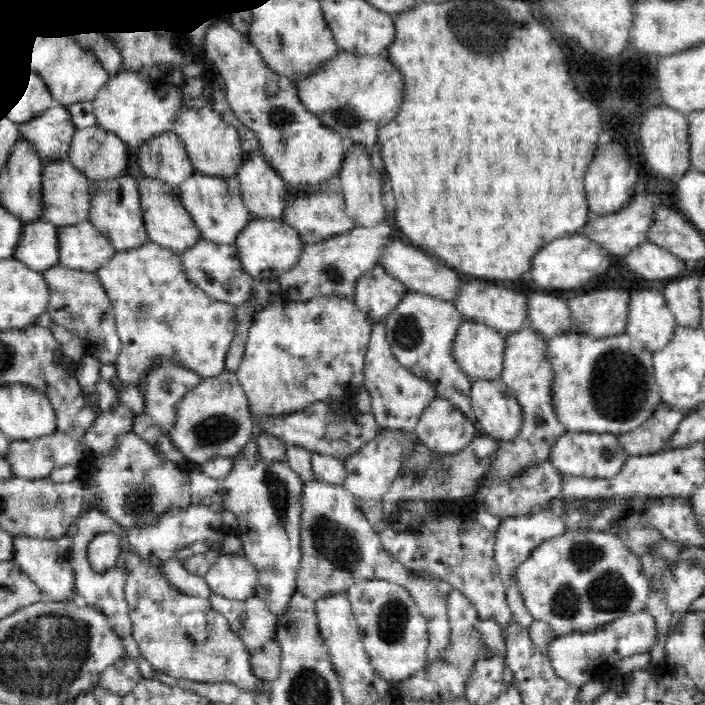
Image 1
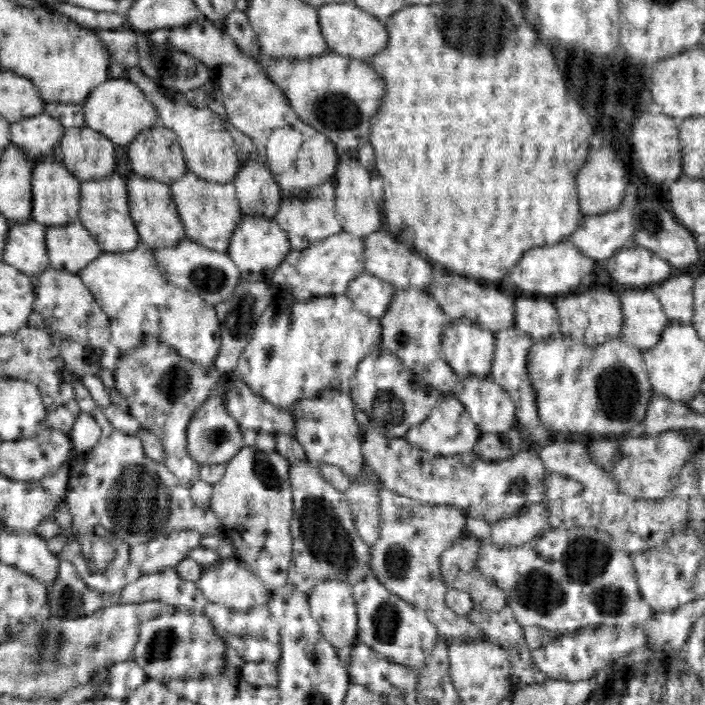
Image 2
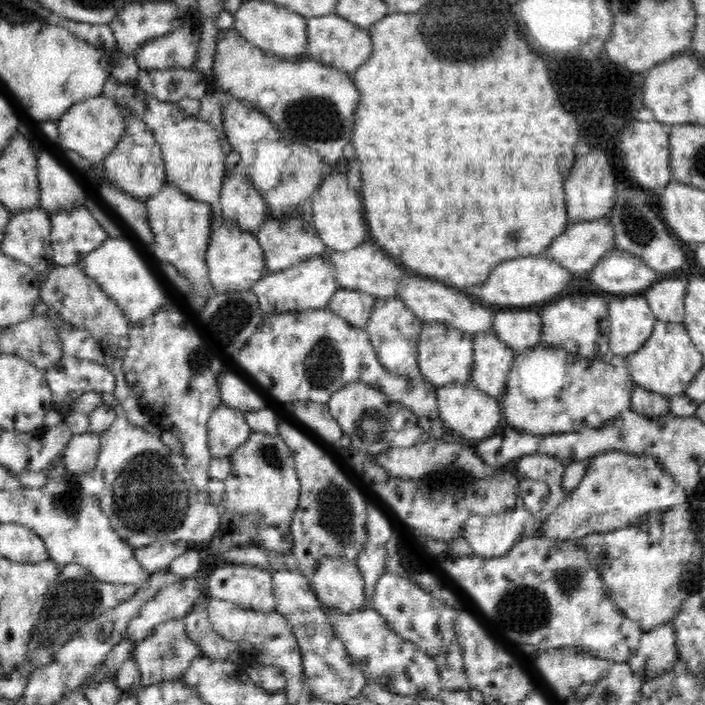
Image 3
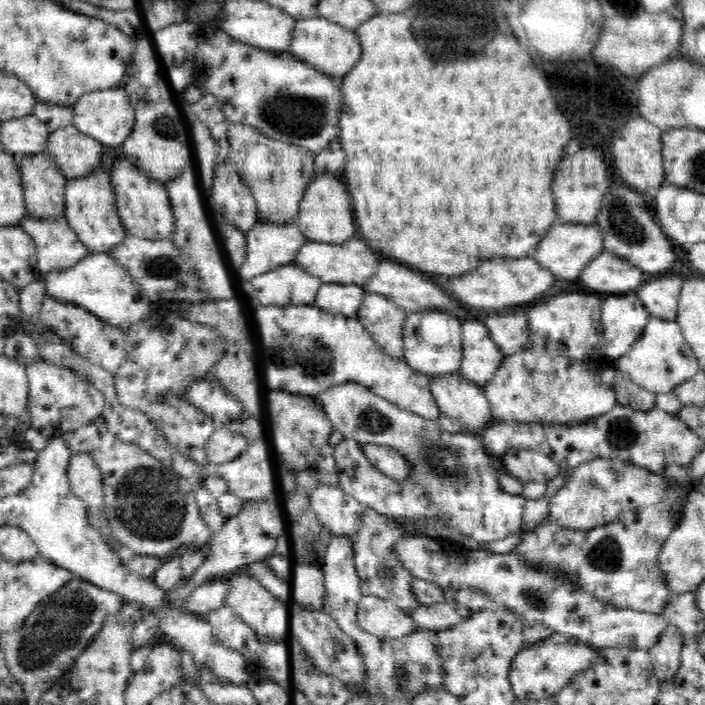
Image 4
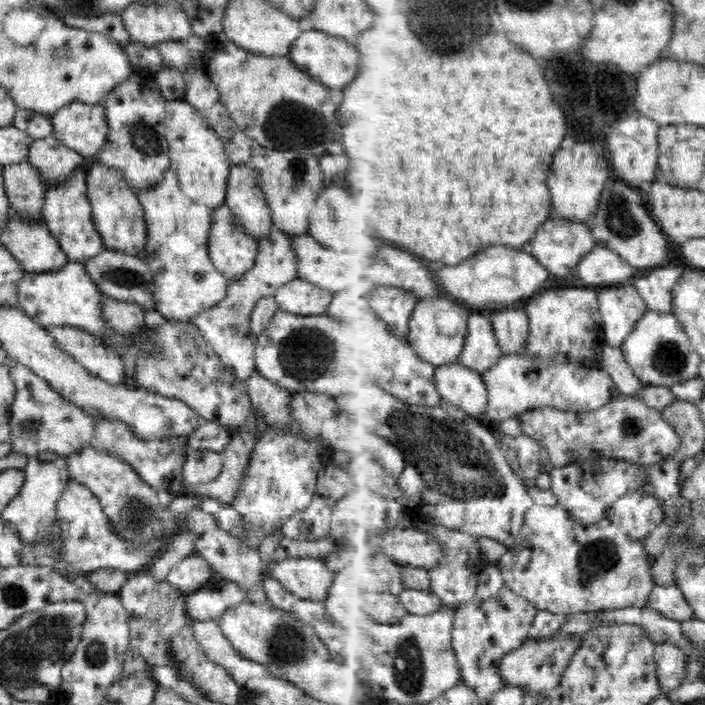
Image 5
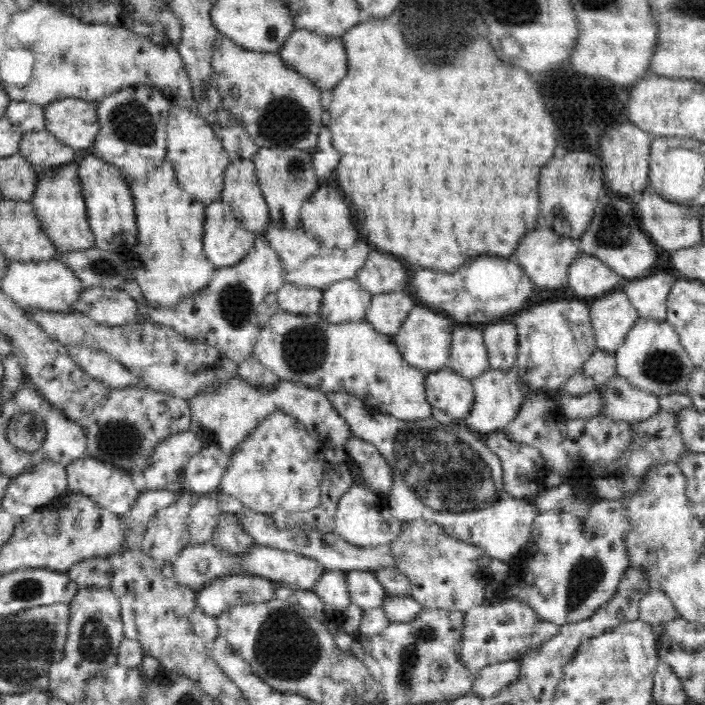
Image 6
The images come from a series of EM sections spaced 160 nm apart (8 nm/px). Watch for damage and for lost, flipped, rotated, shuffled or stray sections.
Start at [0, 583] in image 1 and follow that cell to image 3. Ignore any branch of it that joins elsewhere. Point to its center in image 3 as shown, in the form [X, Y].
[13, 598]

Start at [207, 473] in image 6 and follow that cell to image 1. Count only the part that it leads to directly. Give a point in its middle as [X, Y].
[215, 421]

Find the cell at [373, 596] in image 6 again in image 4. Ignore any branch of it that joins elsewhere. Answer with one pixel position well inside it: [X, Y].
[380, 574]

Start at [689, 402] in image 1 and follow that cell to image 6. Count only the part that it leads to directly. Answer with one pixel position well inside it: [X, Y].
[652, 359]

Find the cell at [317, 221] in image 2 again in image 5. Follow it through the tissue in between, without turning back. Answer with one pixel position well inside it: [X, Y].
[226, 326]

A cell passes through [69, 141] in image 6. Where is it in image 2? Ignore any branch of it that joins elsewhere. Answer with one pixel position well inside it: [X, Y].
[119, 109]

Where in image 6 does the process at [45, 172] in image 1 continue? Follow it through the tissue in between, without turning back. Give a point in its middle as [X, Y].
[17, 179]

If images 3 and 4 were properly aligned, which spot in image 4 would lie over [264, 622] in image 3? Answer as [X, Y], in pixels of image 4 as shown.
[267, 628]

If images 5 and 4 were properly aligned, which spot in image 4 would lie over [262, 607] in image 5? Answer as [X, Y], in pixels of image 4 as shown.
[277, 596]

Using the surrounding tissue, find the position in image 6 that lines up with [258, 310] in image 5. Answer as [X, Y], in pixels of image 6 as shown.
[259, 302]

